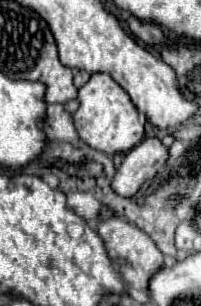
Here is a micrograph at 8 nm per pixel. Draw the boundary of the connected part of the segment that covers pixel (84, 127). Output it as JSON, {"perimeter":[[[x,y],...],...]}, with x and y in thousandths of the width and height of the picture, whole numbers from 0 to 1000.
{"perimeter":[[[463,239],[453,258],[393,291],[393,356],[363,369],[363,402],[393,448],[463,487],[532,507],[622,500],[721,448],[721,408],[701,402],[692,356],[642,310],[532,245]]]}

